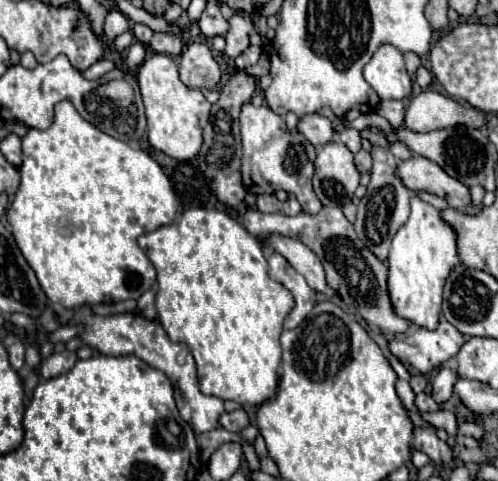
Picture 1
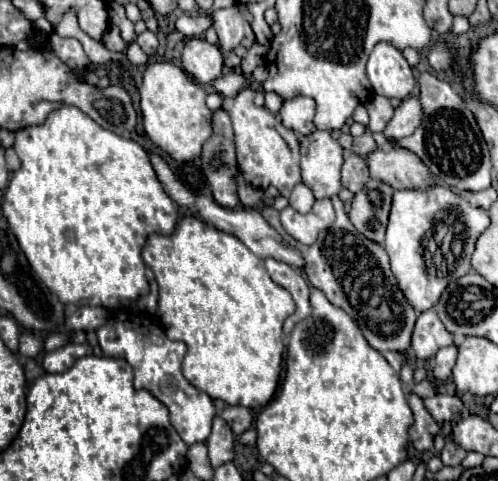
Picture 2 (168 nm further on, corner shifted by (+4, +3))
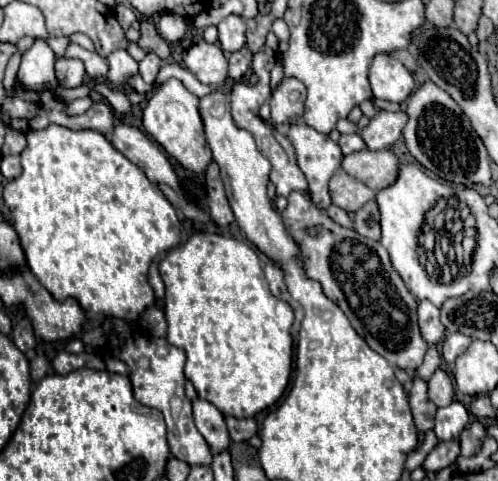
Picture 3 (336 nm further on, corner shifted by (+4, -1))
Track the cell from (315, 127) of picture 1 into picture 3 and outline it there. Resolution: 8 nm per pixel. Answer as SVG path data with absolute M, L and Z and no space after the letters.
M284 78L270 98L272 122L276 126L296 124L304 116L304 100L306 100L304 84L296 78Z

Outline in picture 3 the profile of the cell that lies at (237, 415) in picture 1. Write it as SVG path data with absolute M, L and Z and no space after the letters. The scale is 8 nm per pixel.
M226 416L226 426L228 426L230 438L234 442L250 440L258 432L258 424L256 424L254 418L234 418L234 416Z

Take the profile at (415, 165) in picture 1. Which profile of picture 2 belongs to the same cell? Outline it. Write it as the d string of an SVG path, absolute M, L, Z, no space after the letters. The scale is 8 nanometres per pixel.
M394 146L392 150L374 150L364 156L370 170L370 178L390 184L394 190L404 188L428 188L434 184L432 174L424 162L406 148Z

